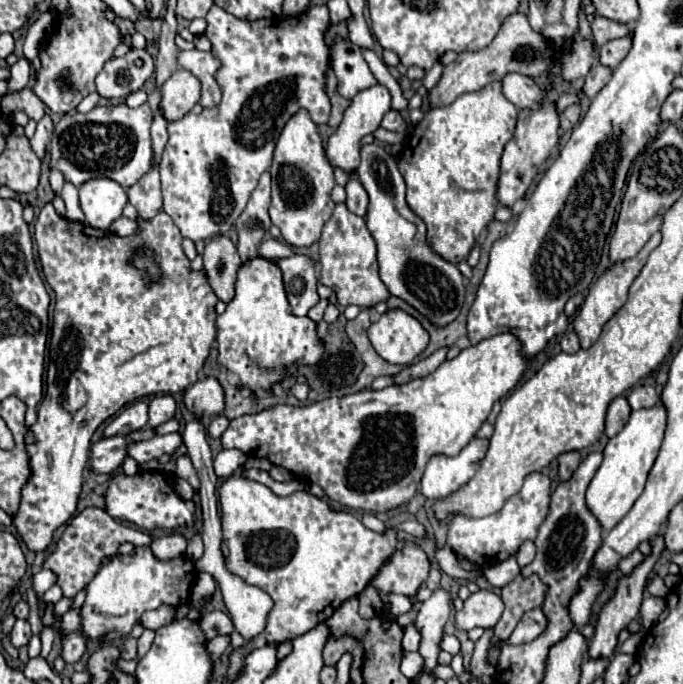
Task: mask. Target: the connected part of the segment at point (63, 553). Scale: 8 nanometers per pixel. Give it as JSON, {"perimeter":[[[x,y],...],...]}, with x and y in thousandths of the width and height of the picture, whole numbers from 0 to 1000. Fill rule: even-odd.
{"perimeter":[[[123,743],[97,766],[88,789],[82,792],[82,801],[67,813],[61,830],[76,833],[82,839],[82,854],[91,860],[94,874],[105,877],[117,863],[132,854],[132,848],[146,833],[149,819],[167,816],[173,810],[173,798],[182,792],[193,792],[196,798],[214,798],[223,789],[214,778],[170,763],[149,743]]]}

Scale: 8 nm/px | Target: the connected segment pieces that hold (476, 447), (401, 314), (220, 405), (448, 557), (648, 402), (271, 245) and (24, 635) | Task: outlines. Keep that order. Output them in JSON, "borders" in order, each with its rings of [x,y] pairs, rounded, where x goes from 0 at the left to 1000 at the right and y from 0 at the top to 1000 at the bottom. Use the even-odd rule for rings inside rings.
{"borders":[[[[691,640],[671,667],[633,667],[624,678],[615,719],[627,731],[644,731],[676,713],[694,693],[714,658],[712,640]]],[[[571,450],[551,471],[545,471],[539,494],[565,529],[589,535],[603,532],[630,500],[630,488],[621,477],[586,450]]],[[[299,553],[269,570],[269,591],[287,611],[310,611],[328,599],[328,570],[316,553]]],[[[641,801],[638,804],[638,819],[644,825],[644,833],[653,836],[656,842],[662,842],[662,845],[685,845],[688,848],[688,845],[700,845],[706,839],[703,833],[679,833],[679,830],[673,830],[665,807],[656,804],[656,801],[647,801],[647,804]]],[[[931,564],[922,570],[922,576],[917,579],[919,582],[919,591],[925,599],[937,599],[937,596],[955,596],[966,588],[966,579],[960,576],[958,564]]],[[[387,351],[378,363],[378,374],[392,377],[392,380],[407,380],[407,377],[419,377],[428,371],[428,363],[422,357],[413,357],[407,351]]],[[[23,906],[18,924],[15,924],[15,936],[18,936],[18,944],[29,947],[29,944],[38,944],[41,936],[44,936],[47,924],[44,924],[44,912],[38,906]]]]}

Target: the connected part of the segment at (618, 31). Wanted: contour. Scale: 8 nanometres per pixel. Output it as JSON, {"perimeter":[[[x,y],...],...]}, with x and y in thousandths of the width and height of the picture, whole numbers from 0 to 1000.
{"perimeter":[[[873,23],[867,32],[867,53],[873,67],[881,67],[899,56],[911,56],[922,50],[922,38],[911,32],[896,32],[893,26],[878,26]]]}

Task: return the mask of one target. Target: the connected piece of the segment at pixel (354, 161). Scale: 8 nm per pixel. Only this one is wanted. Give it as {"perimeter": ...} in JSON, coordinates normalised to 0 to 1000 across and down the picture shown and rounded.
{"perimeter":[[[559,123],[542,126],[539,132],[527,132],[527,137],[521,137],[515,143],[510,161],[504,161],[504,173],[501,173],[495,190],[483,199],[480,213],[477,213],[477,228],[486,243],[495,243],[495,246],[507,249],[510,254],[521,251],[521,246],[527,240],[527,205],[530,205],[530,199],[548,193],[556,184],[562,167],[571,161],[571,149],[574,149],[574,140],[571,140],[568,129]]]}

